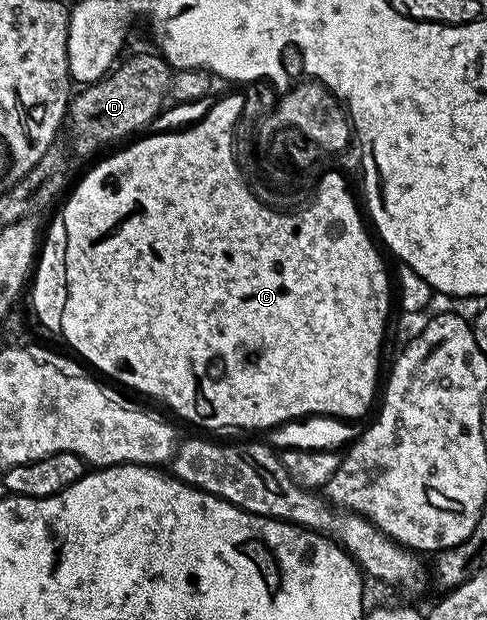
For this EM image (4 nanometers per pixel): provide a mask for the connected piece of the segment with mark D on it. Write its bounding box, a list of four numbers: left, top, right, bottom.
[68,53,172,157]

